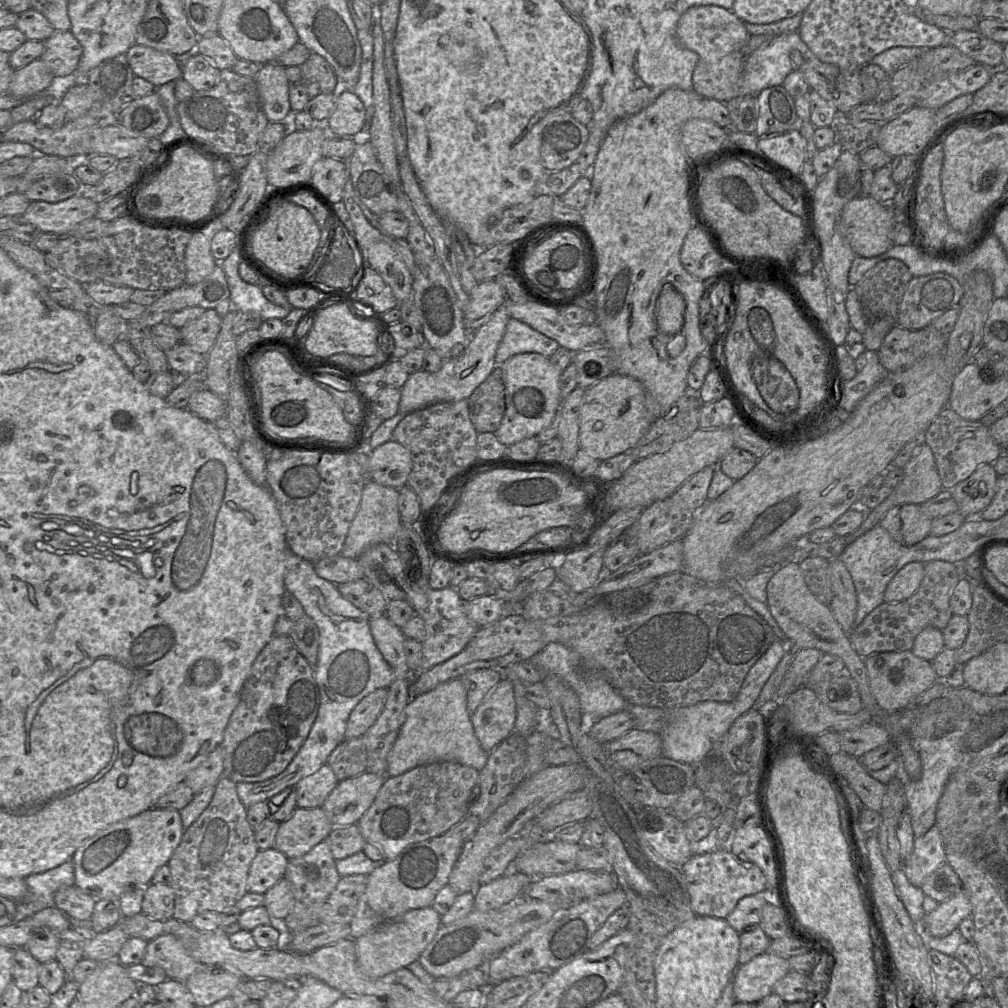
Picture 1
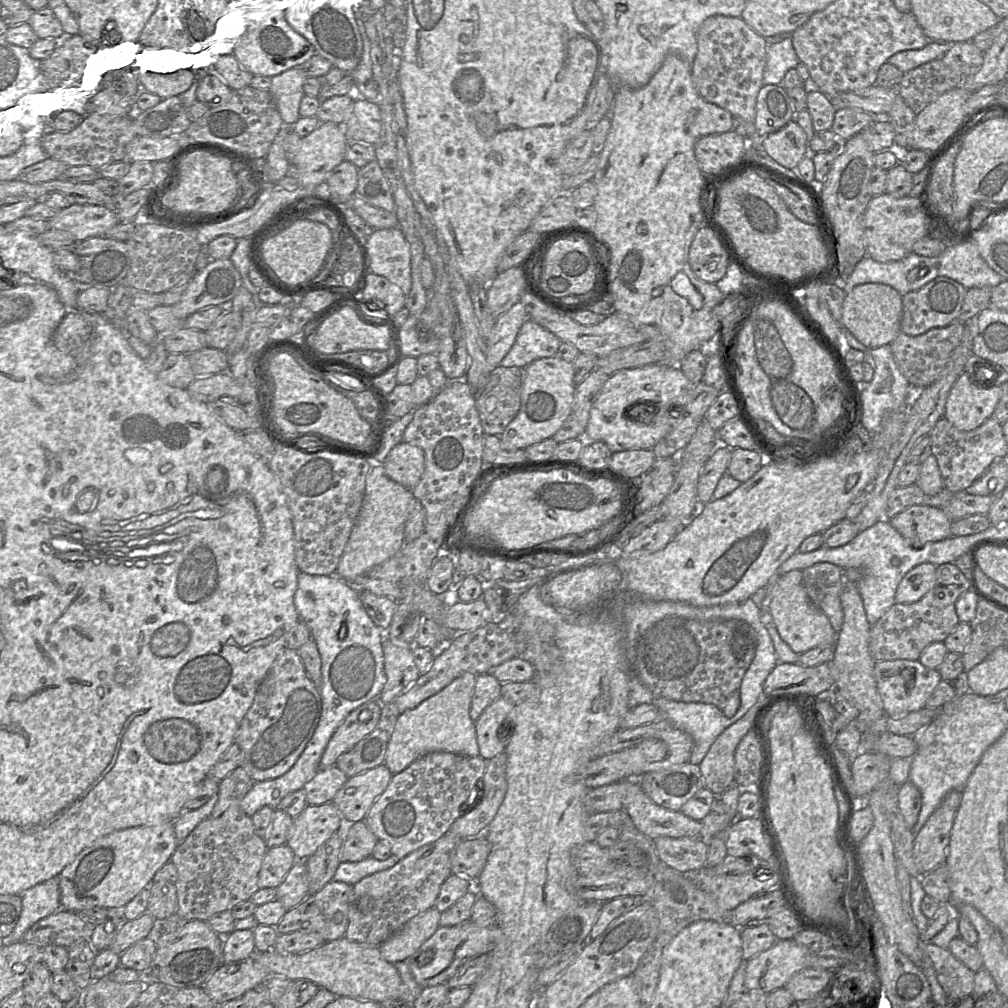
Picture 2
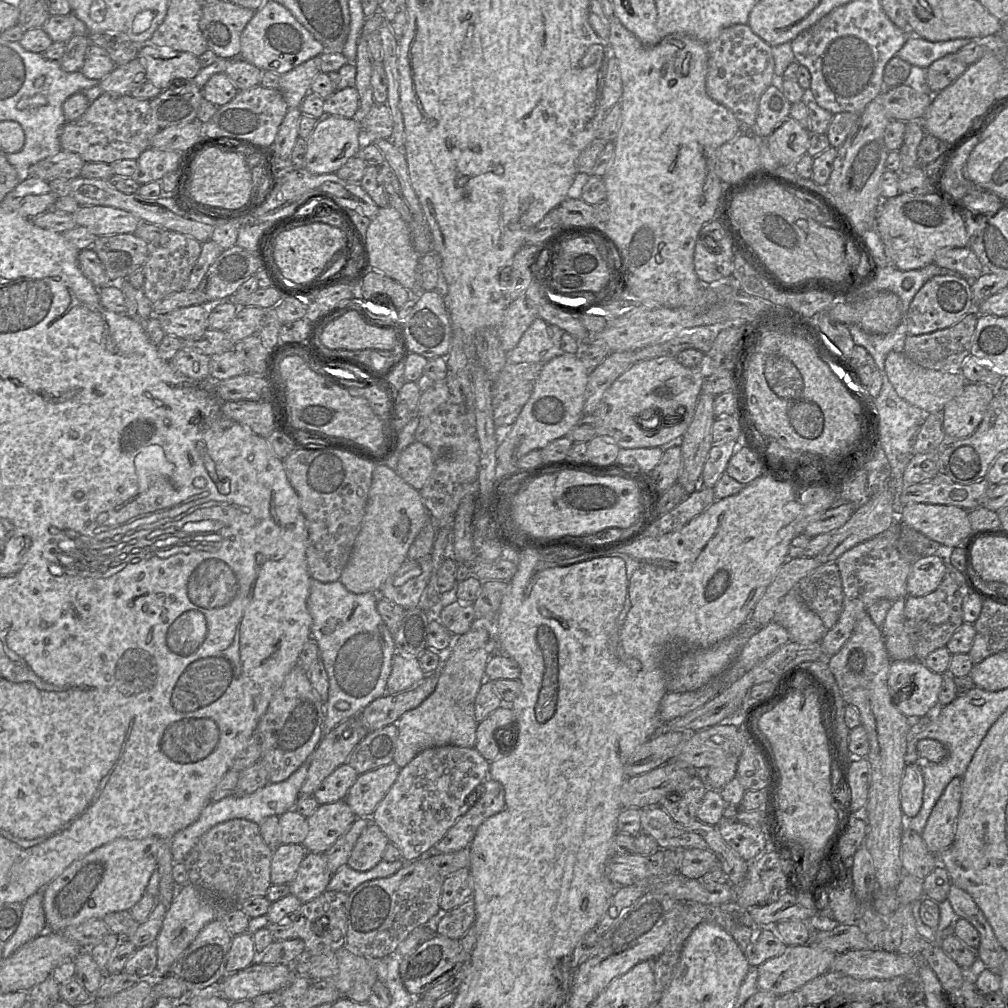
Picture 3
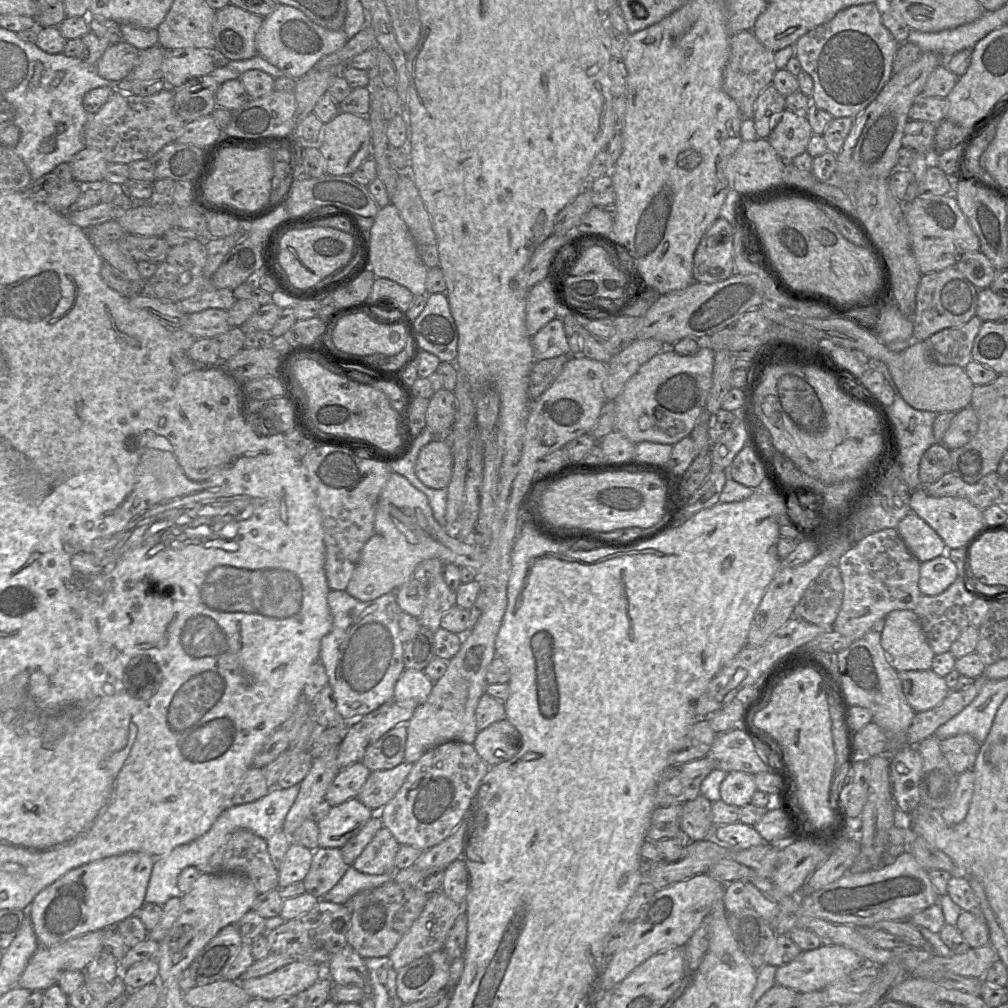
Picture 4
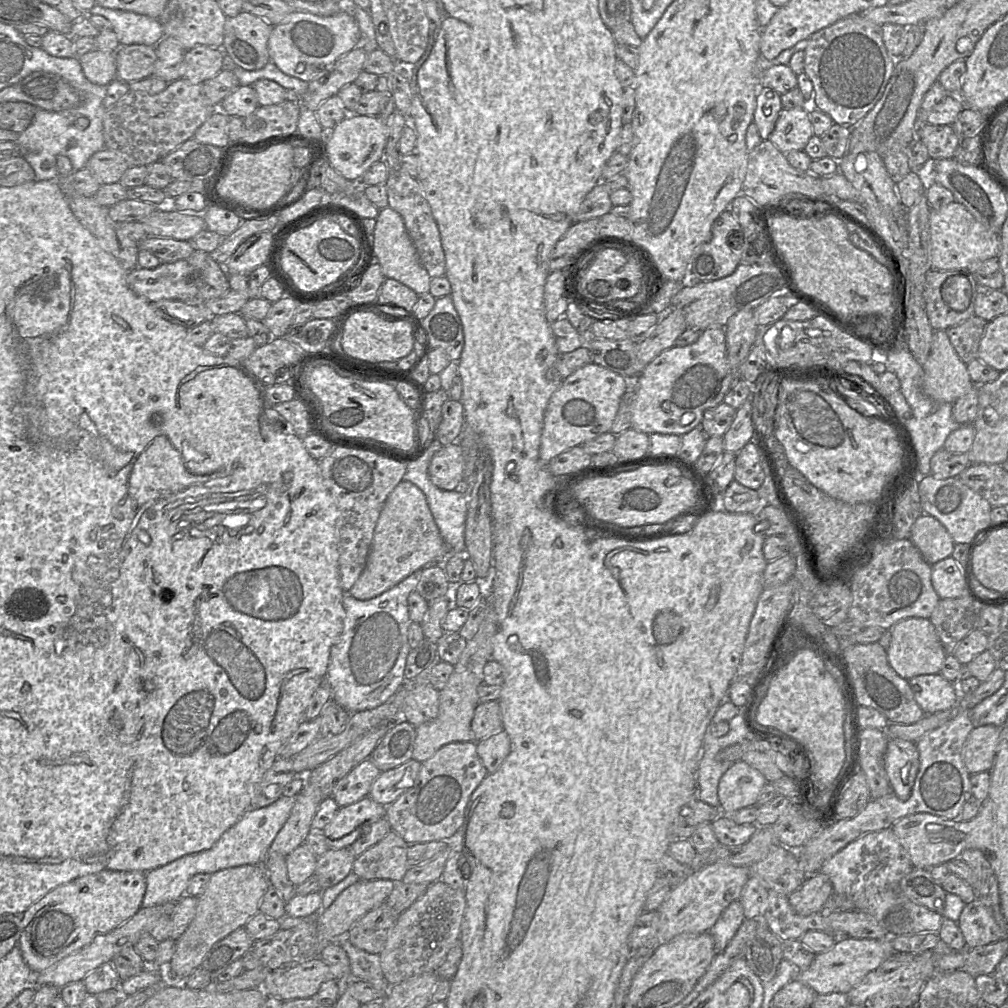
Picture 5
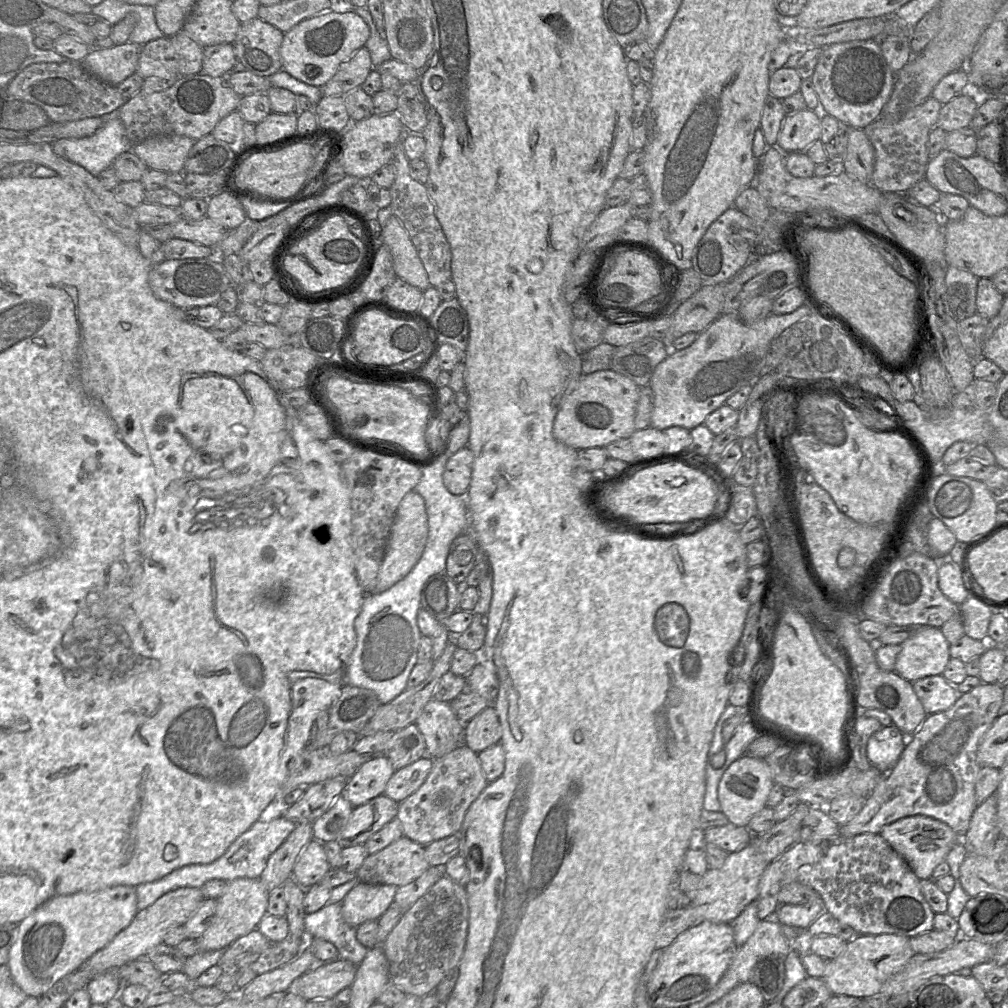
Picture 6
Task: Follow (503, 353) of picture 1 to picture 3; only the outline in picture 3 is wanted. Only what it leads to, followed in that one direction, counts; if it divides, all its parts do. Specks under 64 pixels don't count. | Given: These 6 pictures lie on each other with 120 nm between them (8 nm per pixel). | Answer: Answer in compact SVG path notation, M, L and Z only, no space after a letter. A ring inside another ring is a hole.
M538 317L524 332L516 347L507 352L507 363L547 363L563 354L563 333L558 326Z

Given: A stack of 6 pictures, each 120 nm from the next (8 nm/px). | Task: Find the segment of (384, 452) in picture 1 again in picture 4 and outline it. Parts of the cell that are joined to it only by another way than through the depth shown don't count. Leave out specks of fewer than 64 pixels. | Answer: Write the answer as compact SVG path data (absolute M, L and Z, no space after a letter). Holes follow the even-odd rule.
M435 438L423 446L417 456L415 473L432 489L446 489L452 478L451 448L443 438Z

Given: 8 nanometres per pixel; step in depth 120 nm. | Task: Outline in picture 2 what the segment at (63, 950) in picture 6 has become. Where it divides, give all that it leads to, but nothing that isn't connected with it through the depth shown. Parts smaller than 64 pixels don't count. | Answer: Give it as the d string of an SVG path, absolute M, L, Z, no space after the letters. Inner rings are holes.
M174 821L126 828L99 838L59 874L61 908L71 912L96 907L122 910L140 891L148 888L158 870L170 861L176 847Z

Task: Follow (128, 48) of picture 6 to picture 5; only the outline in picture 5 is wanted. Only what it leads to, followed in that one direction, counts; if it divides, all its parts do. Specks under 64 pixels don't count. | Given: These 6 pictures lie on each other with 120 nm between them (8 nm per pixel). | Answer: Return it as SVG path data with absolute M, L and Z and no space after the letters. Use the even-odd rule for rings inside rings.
M94 50L79 57L83 73L90 82L107 86L117 78L115 52Z

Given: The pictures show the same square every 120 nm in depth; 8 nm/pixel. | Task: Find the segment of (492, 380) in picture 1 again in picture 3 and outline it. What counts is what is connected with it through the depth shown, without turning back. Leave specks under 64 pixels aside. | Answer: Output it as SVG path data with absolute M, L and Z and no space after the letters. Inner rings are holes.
M506 363L491 387L493 420L496 427L512 425L533 391L545 363Z

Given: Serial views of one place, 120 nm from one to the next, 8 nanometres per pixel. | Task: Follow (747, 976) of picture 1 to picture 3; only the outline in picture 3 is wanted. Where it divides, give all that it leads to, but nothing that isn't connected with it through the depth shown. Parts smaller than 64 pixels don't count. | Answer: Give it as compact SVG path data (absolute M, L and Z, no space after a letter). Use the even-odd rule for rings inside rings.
M809 945L787 946L785 952L757 967L759 990L777 996L799 990L807 982L826 973L836 954Z

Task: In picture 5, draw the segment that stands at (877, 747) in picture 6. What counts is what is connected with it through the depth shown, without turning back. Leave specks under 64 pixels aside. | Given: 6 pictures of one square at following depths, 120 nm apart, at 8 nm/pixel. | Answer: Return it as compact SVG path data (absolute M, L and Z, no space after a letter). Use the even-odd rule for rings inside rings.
M899 738L889 739L884 765L892 792L899 799L907 800L920 765L916 742Z

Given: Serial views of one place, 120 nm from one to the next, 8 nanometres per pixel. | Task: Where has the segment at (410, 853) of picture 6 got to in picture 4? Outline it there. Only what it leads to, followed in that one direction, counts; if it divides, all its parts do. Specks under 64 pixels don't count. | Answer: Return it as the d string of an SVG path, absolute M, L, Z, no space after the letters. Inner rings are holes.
M382 827L351 866L369 875L395 872L395 856L399 847L400 844L391 832Z

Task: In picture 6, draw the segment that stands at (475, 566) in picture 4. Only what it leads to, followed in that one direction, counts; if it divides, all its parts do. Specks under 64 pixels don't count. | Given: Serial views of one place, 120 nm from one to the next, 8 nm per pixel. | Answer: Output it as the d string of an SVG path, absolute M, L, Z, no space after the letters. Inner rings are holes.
M415 490L400 501L391 527L385 555L371 594L381 593L403 579L421 558L428 537L428 517L423 497Z

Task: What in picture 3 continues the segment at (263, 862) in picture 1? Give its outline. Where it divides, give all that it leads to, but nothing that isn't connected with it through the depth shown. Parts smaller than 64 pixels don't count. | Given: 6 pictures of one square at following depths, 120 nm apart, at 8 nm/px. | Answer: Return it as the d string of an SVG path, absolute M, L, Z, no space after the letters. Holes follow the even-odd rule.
M281 844L273 851L270 879L272 885L289 884L307 850L302 844Z

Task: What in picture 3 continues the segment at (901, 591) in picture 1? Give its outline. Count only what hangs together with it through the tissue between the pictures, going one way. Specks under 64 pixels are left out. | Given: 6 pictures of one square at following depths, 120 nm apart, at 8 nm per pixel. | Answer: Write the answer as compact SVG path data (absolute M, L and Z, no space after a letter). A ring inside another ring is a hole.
M933 554L919 557L912 565L907 580L910 596L924 596L933 592L943 580L946 561L943 555Z

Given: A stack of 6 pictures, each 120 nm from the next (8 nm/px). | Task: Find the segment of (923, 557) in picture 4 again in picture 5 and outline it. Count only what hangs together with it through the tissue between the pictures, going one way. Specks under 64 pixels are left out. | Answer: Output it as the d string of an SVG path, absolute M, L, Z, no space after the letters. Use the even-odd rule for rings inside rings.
M928 514L915 521L909 539L930 565L952 556L956 545L947 529Z

